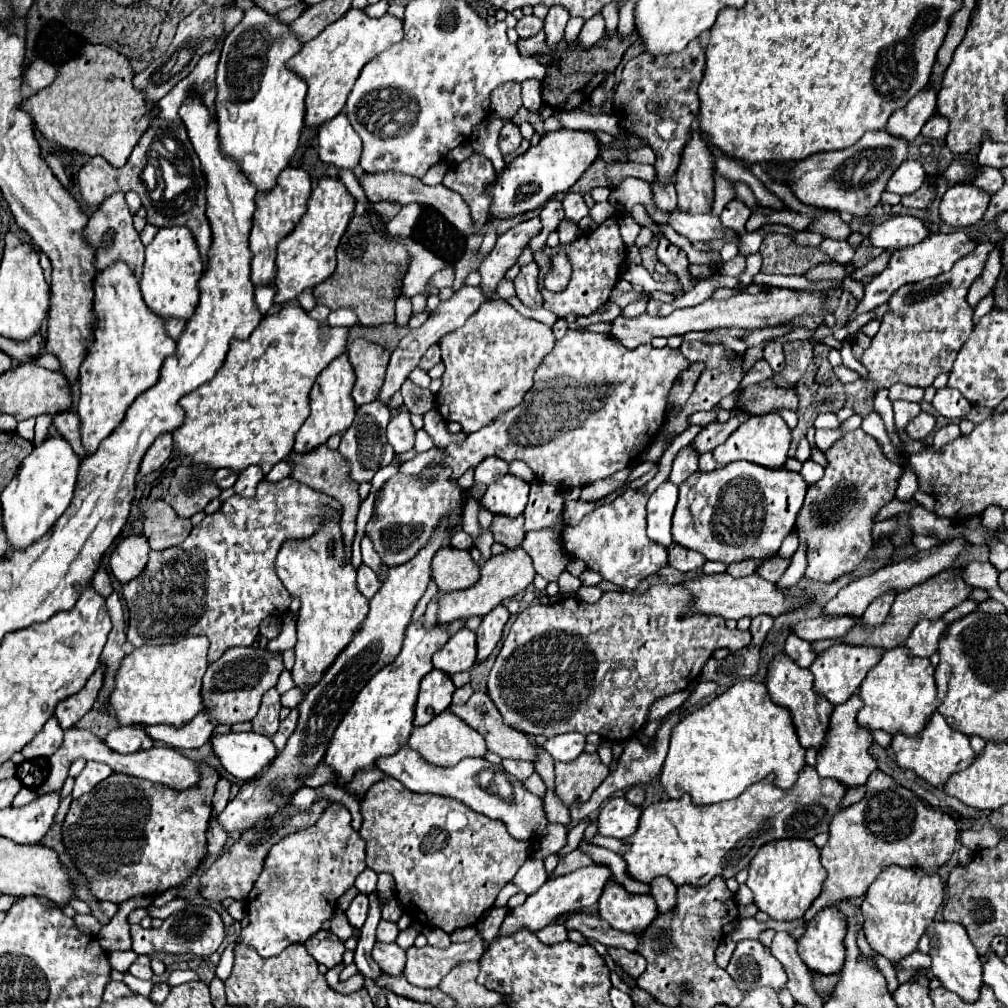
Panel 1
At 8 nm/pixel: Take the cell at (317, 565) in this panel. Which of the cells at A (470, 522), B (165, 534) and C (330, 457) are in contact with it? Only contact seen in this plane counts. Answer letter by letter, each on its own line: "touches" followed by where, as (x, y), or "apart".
A: apart
B: apart
C: touches (342, 543)

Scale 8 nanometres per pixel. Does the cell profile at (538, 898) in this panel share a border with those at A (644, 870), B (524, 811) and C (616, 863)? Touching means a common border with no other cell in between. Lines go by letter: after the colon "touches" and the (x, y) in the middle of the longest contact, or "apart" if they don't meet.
A: apart
B: apart
C: touches (605, 867)

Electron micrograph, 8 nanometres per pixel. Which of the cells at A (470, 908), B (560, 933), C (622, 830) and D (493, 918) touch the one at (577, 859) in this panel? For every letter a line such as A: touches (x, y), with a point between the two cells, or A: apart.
A: apart
B: apart
C: apart
D: apart

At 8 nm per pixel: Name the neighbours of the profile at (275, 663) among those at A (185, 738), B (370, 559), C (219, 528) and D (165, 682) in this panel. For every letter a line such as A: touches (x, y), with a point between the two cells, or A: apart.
A: touches (210, 718)
B: apart
C: touches (227, 650)
D: touches (201, 689)

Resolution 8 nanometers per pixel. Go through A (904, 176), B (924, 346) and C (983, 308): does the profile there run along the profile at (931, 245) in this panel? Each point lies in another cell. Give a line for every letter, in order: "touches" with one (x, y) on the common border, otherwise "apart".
A: apart
B: touches (933, 276)
C: apart

